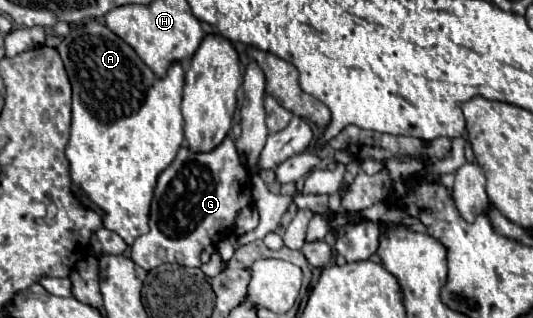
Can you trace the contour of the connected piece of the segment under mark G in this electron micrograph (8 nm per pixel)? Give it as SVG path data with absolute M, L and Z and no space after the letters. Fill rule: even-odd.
M229 135L207 153L181 145L171 167L159 173L149 213L151 231L133 243L131 259L145 271L163 263L201 267L201 251L225 239L237 213L247 205L251 205L251 173L243 167Z

